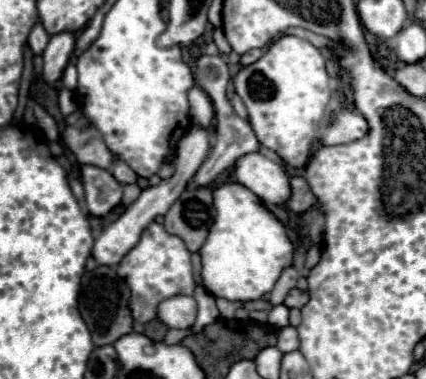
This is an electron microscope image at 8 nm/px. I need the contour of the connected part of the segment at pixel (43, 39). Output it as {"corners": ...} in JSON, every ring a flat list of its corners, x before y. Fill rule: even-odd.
{"corners":[[37,21,37,23,33,25,27,41,29,41,29,45,31,45,31,49,33,49,35,55,41,55,41,53,43,53,45,45,49,43,49,33,47,33,45,27,41,25,41,21]]}

